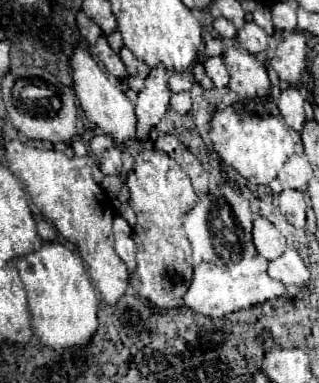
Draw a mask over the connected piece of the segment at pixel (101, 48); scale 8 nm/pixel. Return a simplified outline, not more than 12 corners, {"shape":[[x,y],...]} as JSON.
{"shape":[[105,35],[97,39],[91,55],[105,65],[111,75],[127,77],[125,67]]}

